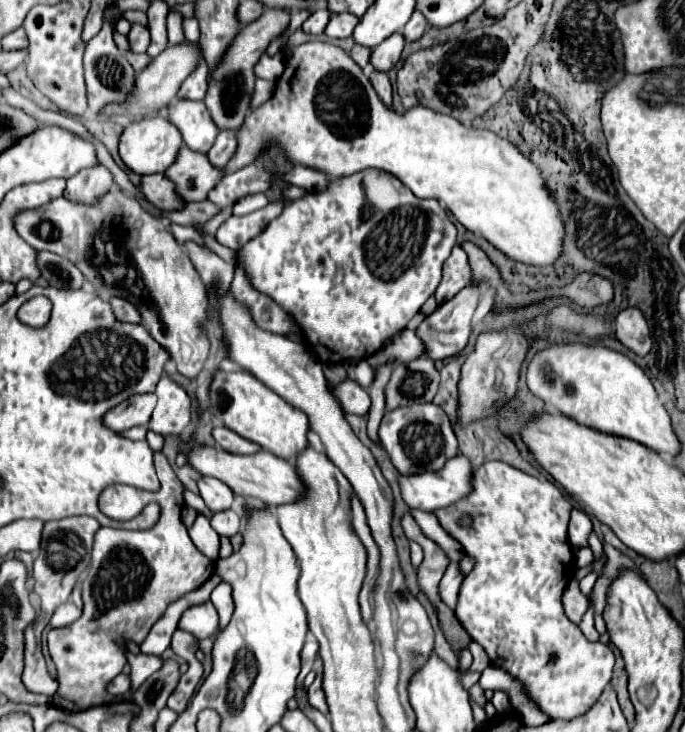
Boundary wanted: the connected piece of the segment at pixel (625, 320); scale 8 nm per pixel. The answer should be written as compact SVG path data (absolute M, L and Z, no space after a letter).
M627 308L615 318L615 336L623 346L633 350L639 356L645 356L651 350L651 336L647 322L637 308Z

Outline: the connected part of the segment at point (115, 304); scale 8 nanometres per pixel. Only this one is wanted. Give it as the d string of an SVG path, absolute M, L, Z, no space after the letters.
M111 298L111 308L113 308L113 314L117 316L117 320L121 320L121 322L131 322L131 324L141 322L141 316L139 316L137 308L131 306L123 298Z

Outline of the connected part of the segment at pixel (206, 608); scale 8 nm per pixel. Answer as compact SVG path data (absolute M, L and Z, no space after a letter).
M211 600L187 608L179 620L179 628L193 634L197 640L209 638L219 630L219 614Z

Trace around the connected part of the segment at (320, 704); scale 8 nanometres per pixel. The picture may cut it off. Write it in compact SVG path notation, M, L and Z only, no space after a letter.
M319 666L319 668L317 668L317 678L315 678L315 682L309 686L307 694L309 694L309 704L327 716L329 706L327 706L327 700L325 700L325 692L321 692L321 672L323 672L323 668Z

